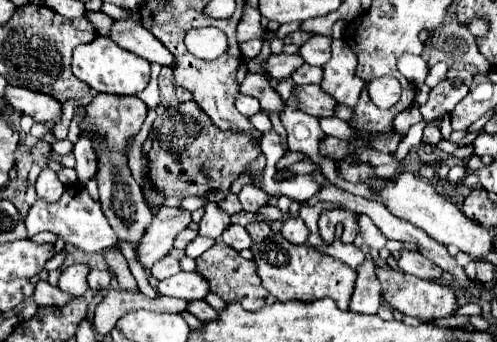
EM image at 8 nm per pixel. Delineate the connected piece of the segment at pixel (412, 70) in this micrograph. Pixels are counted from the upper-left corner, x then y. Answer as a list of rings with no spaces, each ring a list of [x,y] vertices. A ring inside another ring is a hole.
[[[404,54],[400,60],[398,60],[398,70],[408,78],[412,80],[416,86],[424,84],[426,76],[428,76],[428,64],[422,56],[414,56],[414,54]]]

